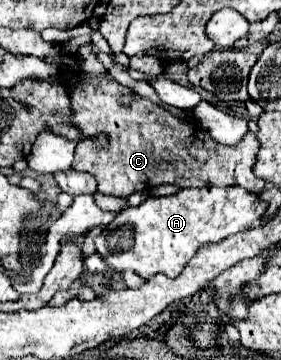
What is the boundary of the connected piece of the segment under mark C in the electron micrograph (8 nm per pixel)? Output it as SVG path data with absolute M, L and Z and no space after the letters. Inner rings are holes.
M83 75L75 81L65 81L65 87L71 97L71 125L83 133L83 141L77 143L75 149L73 169L91 173L97 179L97 189L101 193L129 197L139 189L167 183L177 187L203 187L207 183L239 185L255 195L263 191L265 181L253 175L253 161L259 151L255 133L249 131L237 145L219 145L193 117L177 117L165 107L133 95L129 87L117 83L109 75ZM125 95L133 95L129 105L121 103L121 97ZM99 133L109 137L105 147L91 141Z

